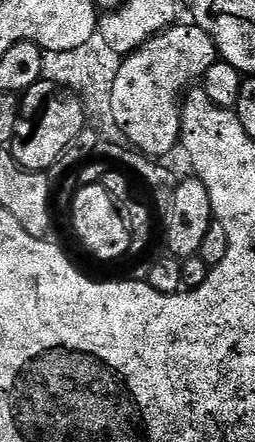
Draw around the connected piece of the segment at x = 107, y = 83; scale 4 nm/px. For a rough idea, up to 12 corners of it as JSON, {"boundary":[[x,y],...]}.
{"boundary":[[97,33],[46,52],[43,78],[79,97],[104,144],[126,148],[113,121],[124,56]]}

